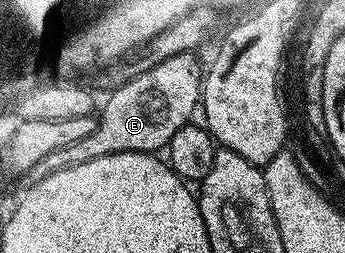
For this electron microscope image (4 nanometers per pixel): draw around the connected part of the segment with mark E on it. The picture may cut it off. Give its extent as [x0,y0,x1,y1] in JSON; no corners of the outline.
[28,51,203,181]

